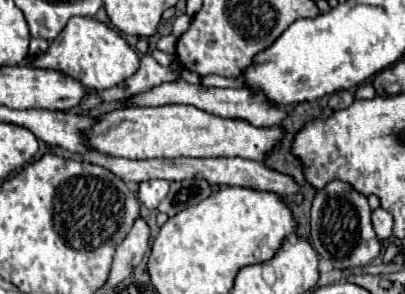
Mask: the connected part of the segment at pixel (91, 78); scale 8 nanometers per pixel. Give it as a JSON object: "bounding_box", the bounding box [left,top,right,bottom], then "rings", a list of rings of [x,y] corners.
{"bounding_box":[33,17,139,89],"rings":[[[71,17],[59,37],[51,41],[49,49],[33,59],[33,67],[67,73],[87,89],[109,89],[137,73],[139,57],[127,41],[105,23],[89,17]]]}

